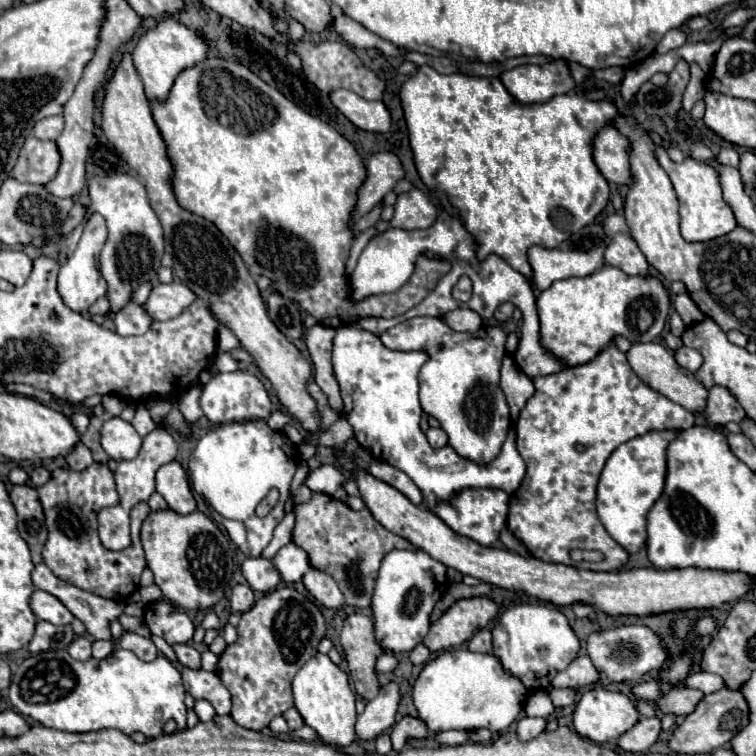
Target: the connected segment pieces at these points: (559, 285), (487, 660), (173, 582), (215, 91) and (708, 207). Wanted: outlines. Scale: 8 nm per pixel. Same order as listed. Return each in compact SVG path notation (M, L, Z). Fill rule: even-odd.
M604 265L598 273L588 277L568 277L552 283L540 293L536 305L542 347L556 355L564 365L572 367L592 361L616 337L626 337L632 343L654 341L664 329L670 309L670 295L658 279L630 277L618 267ZM640 303L652 313L652 325L646 331L638 327L636 309Z
M464 649L444 651L430 659L412 687L412 701L418 709L418 717L432 733L448 729L474 731L480 727L500 733L518 719L526 699L528 689L518 679L508 677L494 655L480 655Z
M172 509L166 511L152 511L146 521L142 523L142 545L146 551L148 569L154 573L154 583L160 587L162 595L186 611L204 611L214 607L224 597L224 585L232 577L234 569L234 553L236 547L232 541L200 511L194 511L192 515L178 515Z
M204 59L196 63L196 67L178 75L162 105L152 103L152 115L176 169L172 187L178 203L212 221L240 253L252 275L268 277L282 297L298 303L324 327L338 329L366 317L390 319L402 315L418 305L438 285L440 277L450 271L450 261L420 255L416 271L404 289L354 301L346 261L354 243L350 221L356 211L358 189L366 179L364 161L354 143L322 119L302 111L244 65L224 59Z
M654 145L654 157L660 163L660 167L668 173L676 195L680 203L680 231L686 241L710 241L716 237L722 237L738 227L736 217L730 209L730 205L722 197L722 185L720 185L720 173L704 161L686 157L682 163L672 163L664 151L664 147Z

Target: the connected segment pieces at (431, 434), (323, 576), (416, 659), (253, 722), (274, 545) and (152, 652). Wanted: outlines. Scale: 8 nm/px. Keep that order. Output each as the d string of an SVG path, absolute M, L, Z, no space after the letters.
M432 427L426 431L426 439L434 449L440 449L448 443L448 435L442 429L432 429Z
M310 567L310 571L304 575L302 581L304 581L306 589L316 597L316 601L322 603L324 607L338 609L344 605L344 595L340 593L336 581L328 573Z
M420 643L412 653L410 653L410 661L414 663L414 665L422 665L422 663L426 663L430 659L430 649L424 645L424 643Z
M278 587L258 599L236 629L238 641L220 655L218 677L232 695L232 719L246 729L262 731L274 715L294 705L292 679L318 653L318 643L326 637L326 623L314 601L294 587Z
M294 511L286 513L284 519L278 523L278 527L274 529L274 537L270 541L270 545L262 551L262 557L274 557L276 551L280 547L284 547L288 541L292 541L292 529L294 529Z
M124 633L122 637L120 637L120 647L122 649L128 649L128 651L132 651L138 659L142 659L142 661L152 661L152 659L156 659L158 657L158 649L156 649L156 645L150 641L150 639L146 639L146 637L140 637L140 635L136 635L136 633Z

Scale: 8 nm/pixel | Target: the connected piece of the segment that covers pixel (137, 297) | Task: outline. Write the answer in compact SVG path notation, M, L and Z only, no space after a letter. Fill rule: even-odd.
M140 283L140 285L132 291L132 295L130 295L130 303L142 305L142 303L144 303L144 299L148 299L150 289L152 289L152 283Z

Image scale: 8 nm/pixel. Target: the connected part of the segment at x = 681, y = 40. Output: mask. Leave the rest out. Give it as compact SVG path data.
M670 29L670 31L662 37L662 41L658 43L656 51L658 51L658 53L668 53L668 51L672 51L672 49L682 47L684 43L686 43L686 33L684 33L682 29Z

